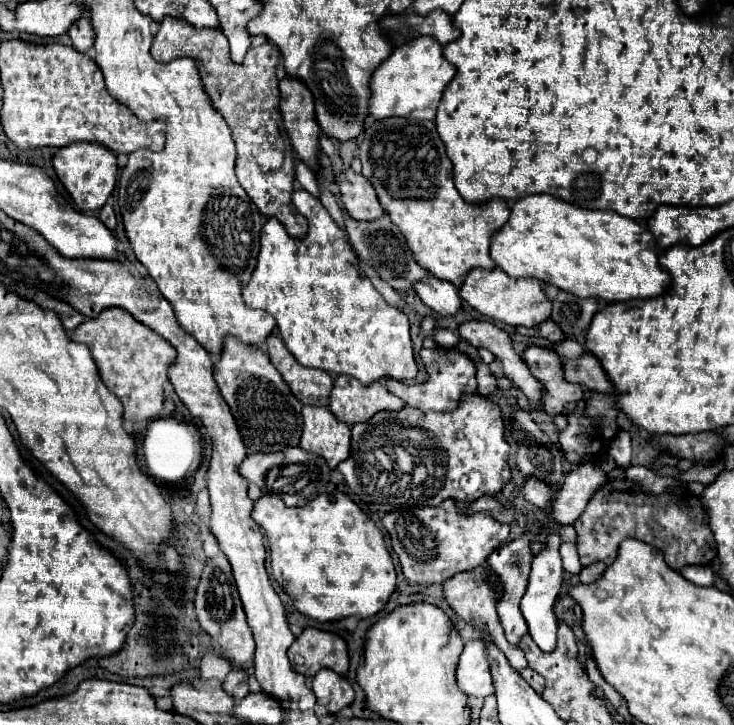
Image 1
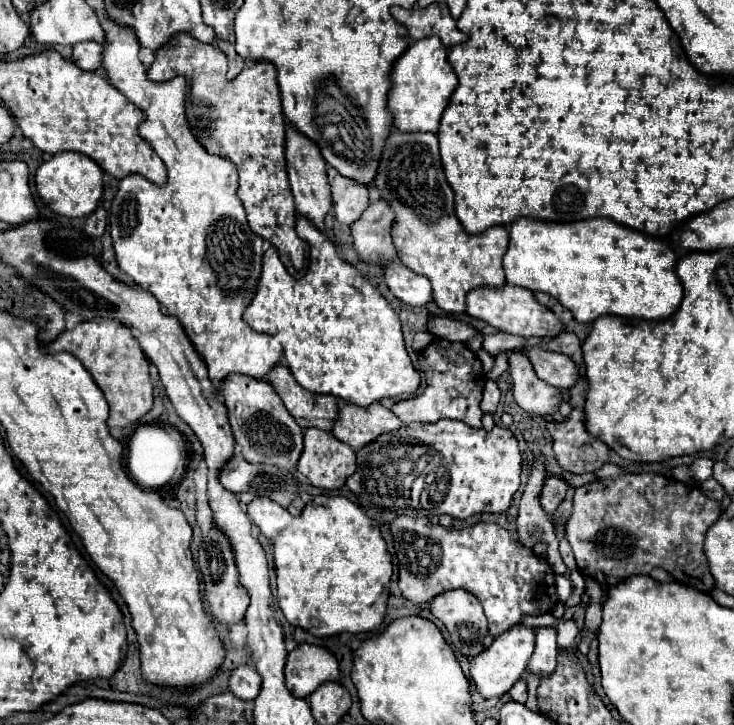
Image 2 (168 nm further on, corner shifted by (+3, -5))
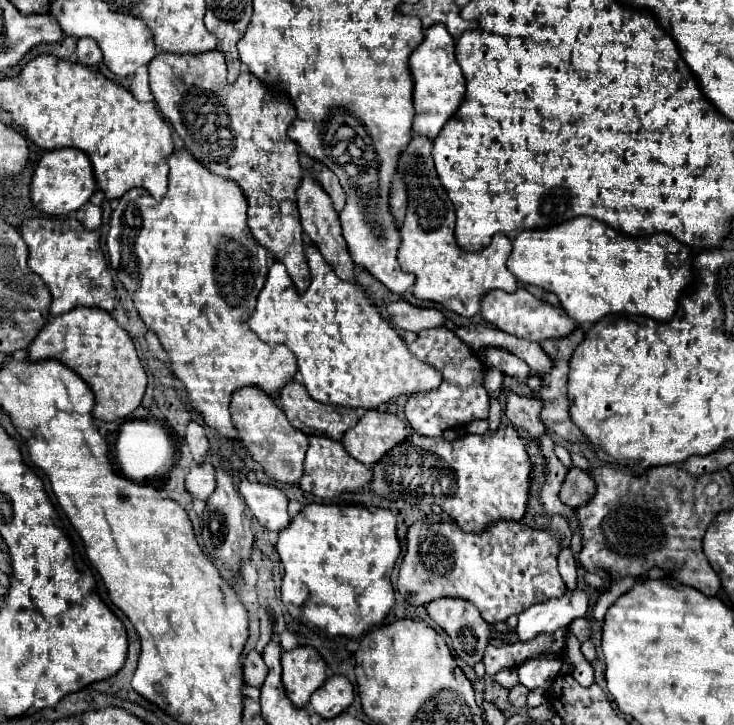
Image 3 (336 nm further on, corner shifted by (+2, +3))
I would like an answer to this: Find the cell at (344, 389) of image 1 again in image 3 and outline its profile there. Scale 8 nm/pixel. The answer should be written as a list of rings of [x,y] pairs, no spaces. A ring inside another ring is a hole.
[[[369,410],[359,420],[359,426],[347,432],[343,446],[347,454],[367,468],[373,468],[383,454],[407,440],[407,426],[395,414]]]

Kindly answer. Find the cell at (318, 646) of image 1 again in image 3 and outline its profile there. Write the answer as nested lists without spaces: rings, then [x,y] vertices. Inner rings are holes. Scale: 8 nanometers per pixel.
[[[295,648],[281,656],[281,680],[295,708],[305,708],[311,694],[325,682],[325,662],[311,648]]]

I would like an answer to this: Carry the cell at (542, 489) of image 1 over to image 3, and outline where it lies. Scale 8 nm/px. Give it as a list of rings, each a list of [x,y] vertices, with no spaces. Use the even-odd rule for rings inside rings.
[[[571,468],[563,480],[559,498],[571,508],[579,508],[589,504],[593,494],[595,494],[595,482],[591,480],[591,474],[581,468]]]

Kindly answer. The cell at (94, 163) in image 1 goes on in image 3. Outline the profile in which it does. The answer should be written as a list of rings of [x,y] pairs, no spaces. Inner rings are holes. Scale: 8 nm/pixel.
[[[61,148],[45,152],[33,172],[31,180],[31,200],[33,206],[49,216],[63,216],[69,212],[79,210],[83,204],[89,202],[91,194],[95,192],[95,176],[89,158],[75,148]]]

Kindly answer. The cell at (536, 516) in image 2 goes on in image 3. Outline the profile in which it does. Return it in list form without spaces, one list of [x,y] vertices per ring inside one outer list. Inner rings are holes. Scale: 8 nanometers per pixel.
[[[505,392],[507,396],[507,406],[505,406],[505,414],[509,418],[509,422],[517,428],[527,430],[533,438],[539,438],[545,428],[543,422],[539,418],[541,412],[541,402],[535,398],[525,398],[525,396],[517,396],[515,392]]]

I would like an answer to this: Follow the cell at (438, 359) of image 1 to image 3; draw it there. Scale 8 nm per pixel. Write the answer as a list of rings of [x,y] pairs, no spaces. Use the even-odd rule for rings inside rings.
[[[421,330],[417,334],[417,340],[411,344],[411,354],[415,354],[429,366],[435,366],[435,370],[439,370],[443,376],[443,382],[435,392],[409,396],[405,404],[405,416],[417,434],[441,436],[449,428],[463,428],[473,420],[485,420],[489,416],[489,396],[483,388],[487,368],[481,360],[477,360],[469,346],[463,346],[463,342],[459,342],[459,338],[451,334],[451,330]]]

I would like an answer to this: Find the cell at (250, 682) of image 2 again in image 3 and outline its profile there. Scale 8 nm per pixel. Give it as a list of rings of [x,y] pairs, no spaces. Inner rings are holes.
[[[251,650],[243,660],[243,676],[247,686],[261,686],[267,676],[267,666],[257,650]]]

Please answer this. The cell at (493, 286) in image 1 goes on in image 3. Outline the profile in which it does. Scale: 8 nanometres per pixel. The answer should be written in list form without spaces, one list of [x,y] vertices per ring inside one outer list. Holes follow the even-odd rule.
[[[519,288],[515,294],[507,294],[503,290],[491,290],[483,300],[481,300],[481,316],[493,324],[497,330],[503,330],[507,334],[513,334],[517,338],[525,338],[531,342],[541,342],[549,338],[565,338],[569,336],[577,324],[567,316],[563,308],[555,308],[547,302],[537,300],[531,296],[525,288]]]

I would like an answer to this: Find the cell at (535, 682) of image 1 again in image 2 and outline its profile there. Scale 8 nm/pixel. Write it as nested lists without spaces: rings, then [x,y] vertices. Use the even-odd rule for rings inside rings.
[[[520,678],[512,688],[510,688],[510,698],[516,700],[516,702],[526,702],[526,696],[528,696],[528,684],[524,678]]]

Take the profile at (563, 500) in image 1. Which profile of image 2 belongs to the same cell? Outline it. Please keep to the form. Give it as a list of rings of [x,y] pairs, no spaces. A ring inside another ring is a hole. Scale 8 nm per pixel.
[[[536,628],[536,650],[528,662],[528,672],[546,676],[554,670],[556,666],[556,654],[558,654],[558,644],[556,644],[556,628]]]

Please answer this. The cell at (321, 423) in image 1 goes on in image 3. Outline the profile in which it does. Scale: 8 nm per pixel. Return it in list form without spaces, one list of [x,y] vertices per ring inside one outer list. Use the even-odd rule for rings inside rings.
[[[309,438],[309,450],[307,450],[307,458],[305,458],[305,474],[299,482],[299,486],[305,492],[311,492],[325,500],[333,500],[339,494],[359,492],[359,490],[367,488],[367,484],[371,480],[373,480],[373,472],[367,466],[363,466],[361,462],[351,460],[339,442],[331,442],[331,438]]]

